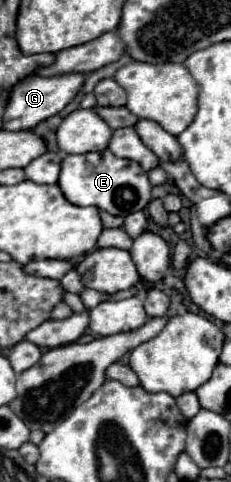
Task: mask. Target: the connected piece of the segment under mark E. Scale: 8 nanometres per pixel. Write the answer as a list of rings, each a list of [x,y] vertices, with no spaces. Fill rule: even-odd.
[[[110,150],[88,152],[80,156],[64,156],[58,186],[66,200],[76,206],[96,206],[114,216],[128,216],[132,212],[144,210],[152,200],[152,186],[146,172],[134,160],[116,158]]]

